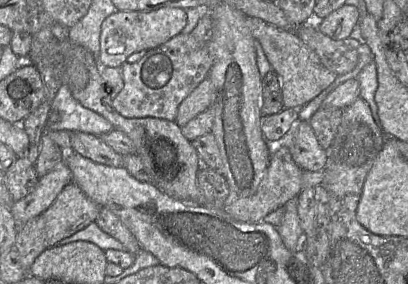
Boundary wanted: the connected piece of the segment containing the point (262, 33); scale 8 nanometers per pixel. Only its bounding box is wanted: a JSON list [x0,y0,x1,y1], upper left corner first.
[245,16,337,109]

